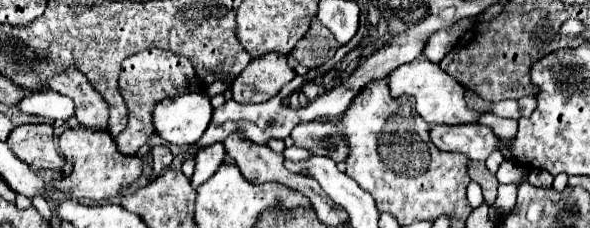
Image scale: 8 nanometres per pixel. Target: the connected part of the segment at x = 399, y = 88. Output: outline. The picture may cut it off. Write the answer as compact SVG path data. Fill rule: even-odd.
M414 59L412 63L400 65L400 69L394 69L394 73L390 73L388 85L390 85L390 93L392 97L400 97L400 95L410 95L416 101L416 111L424 117L426 123L436 123L436 125L460 125L460 123L476 123L478 117L482 115L482 111L472 111L466 107L464 101L464 91L462 85L458 81L454 81L454 77L450 77L446 71L440 69L440 65L422 59Z

